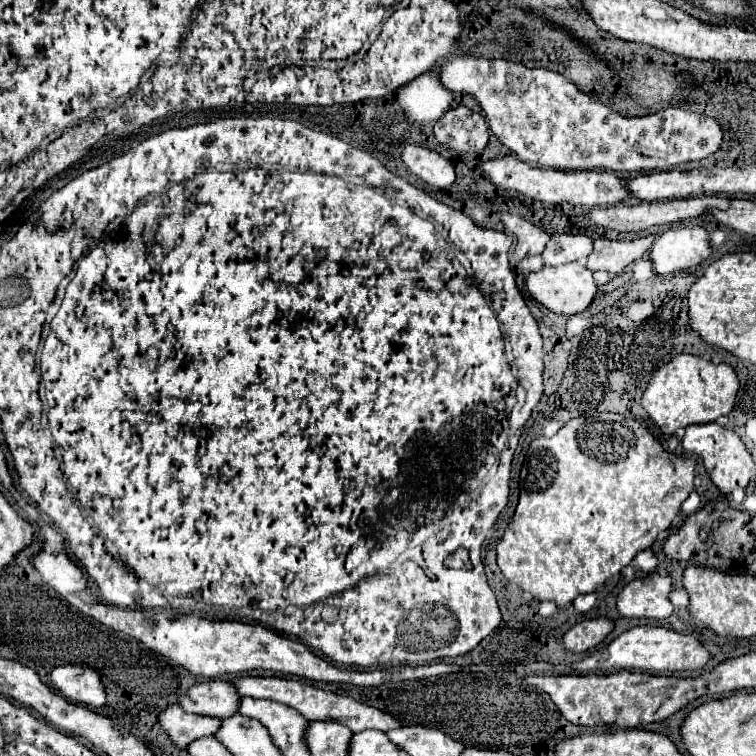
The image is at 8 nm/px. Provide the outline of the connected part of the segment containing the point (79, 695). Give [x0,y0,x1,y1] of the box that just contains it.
[48,665,106,707]

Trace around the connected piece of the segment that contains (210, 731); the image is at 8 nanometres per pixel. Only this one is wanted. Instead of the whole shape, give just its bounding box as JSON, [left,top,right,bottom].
[158,705,220,749]

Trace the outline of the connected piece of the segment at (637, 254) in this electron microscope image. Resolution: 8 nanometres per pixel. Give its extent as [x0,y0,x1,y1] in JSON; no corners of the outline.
[588,235,654,275]

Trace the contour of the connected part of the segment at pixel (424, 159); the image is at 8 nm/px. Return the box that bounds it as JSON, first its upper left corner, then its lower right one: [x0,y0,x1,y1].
[402,145,456,189]

